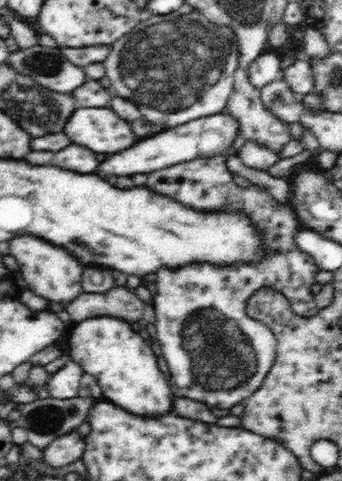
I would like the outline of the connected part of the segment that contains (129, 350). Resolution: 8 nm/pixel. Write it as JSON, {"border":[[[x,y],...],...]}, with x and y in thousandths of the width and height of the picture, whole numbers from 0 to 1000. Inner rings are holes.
{"border":[[[281,657],[208,672],[196,686],[205,692],[196,746],[211,746],[240,763],[243,773],[281,786],[301,830],[398,865],[468,869],[506,857],[509,819],[494,792],[468,771],[439,713],[409,701],[380,669],[319,657]]]}

